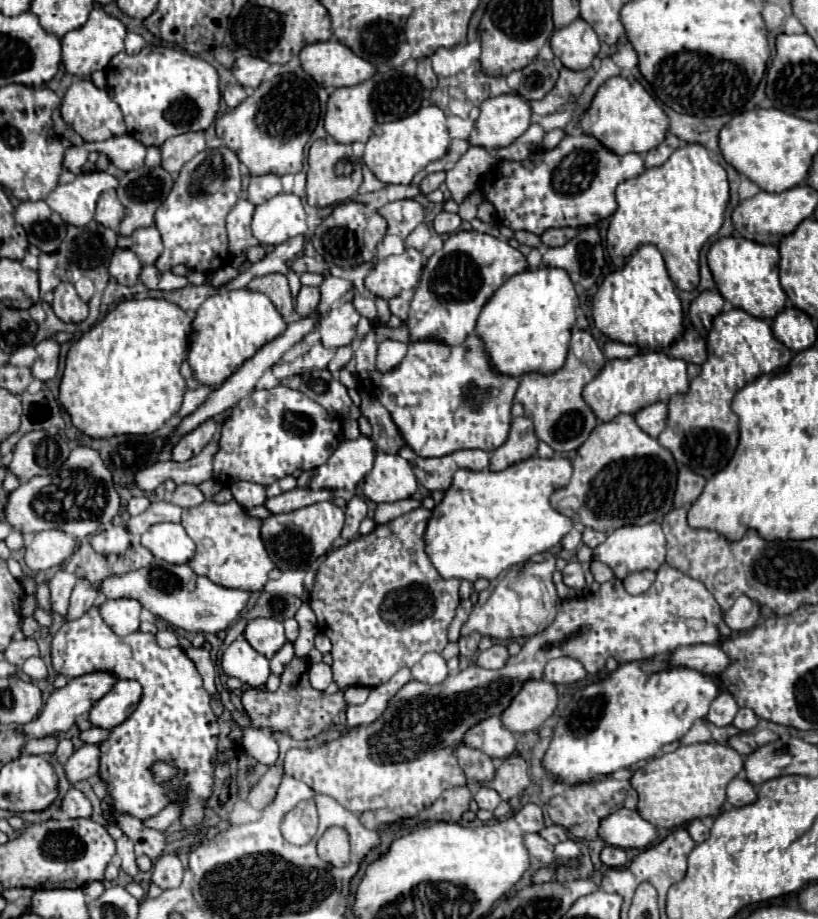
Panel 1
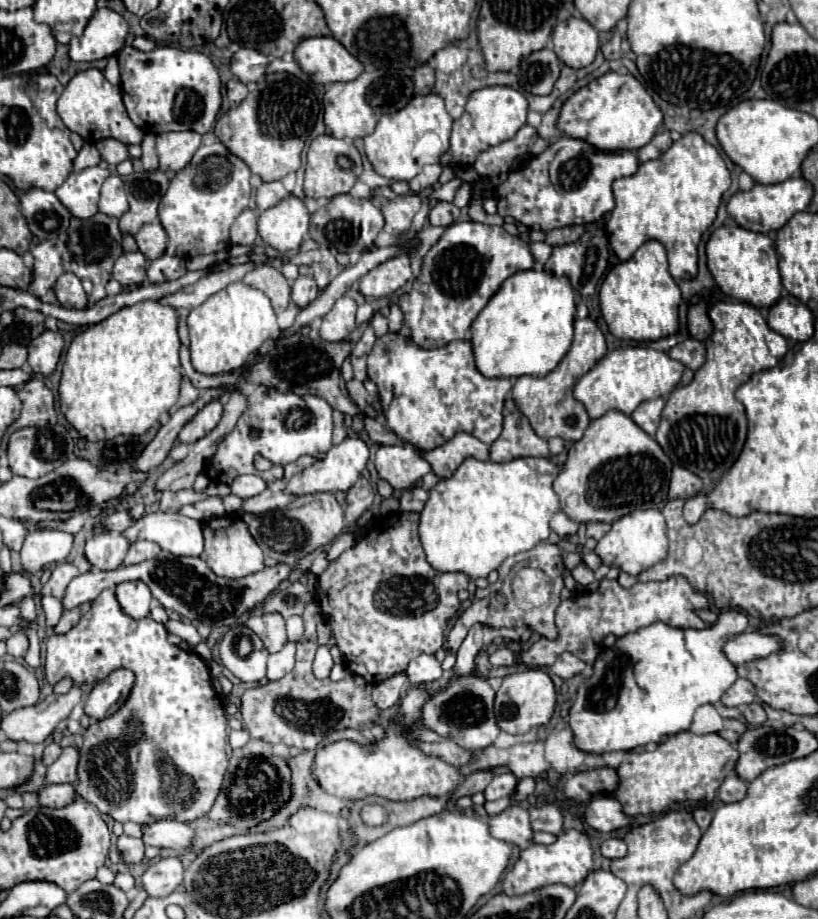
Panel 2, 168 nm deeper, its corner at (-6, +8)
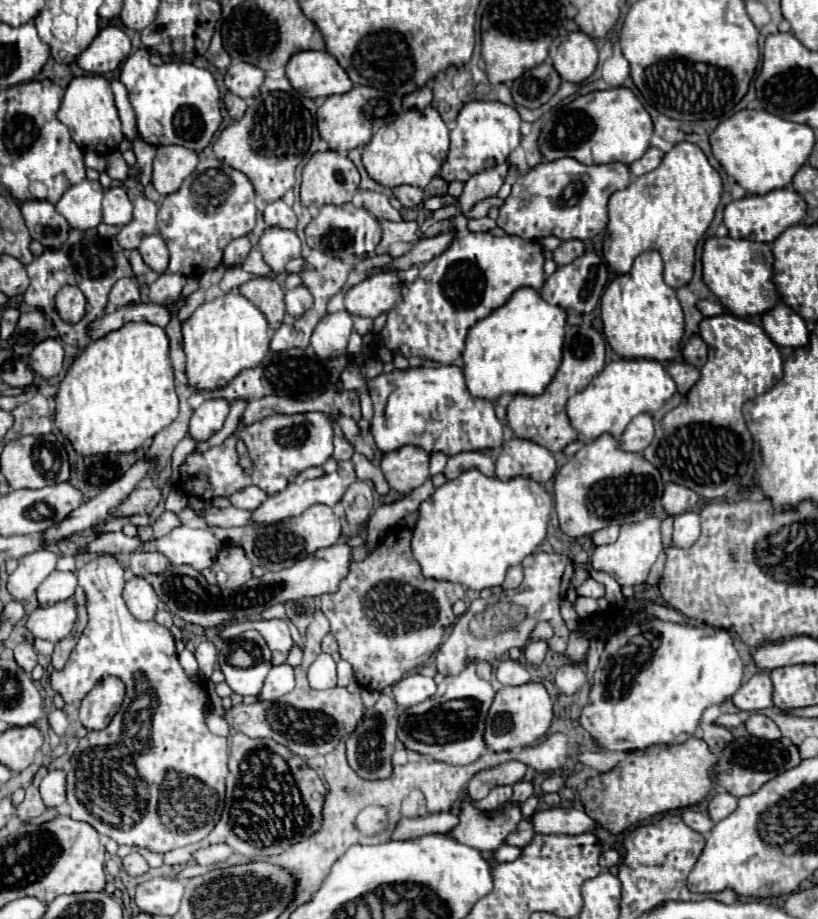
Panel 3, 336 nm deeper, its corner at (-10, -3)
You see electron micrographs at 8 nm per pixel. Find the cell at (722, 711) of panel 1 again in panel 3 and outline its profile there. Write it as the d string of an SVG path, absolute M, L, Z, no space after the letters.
M767 672L755 674L749 682L743 684L743 688L739 688L739 692L735 692L731 700L739 710L745 710L745 712L757 712L757 710L769 708L773 704L769 674Z

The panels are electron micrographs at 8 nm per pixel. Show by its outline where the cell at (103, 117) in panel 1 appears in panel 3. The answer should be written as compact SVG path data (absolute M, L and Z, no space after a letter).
M77 76L77 78L73 78L65 90L57 118L71 130L73 140L79 144L79 148L83 152L107 154L111 150L117 150L117 146L125 138L123 130L121 130L117 106L113 100L111 84L103 76Z

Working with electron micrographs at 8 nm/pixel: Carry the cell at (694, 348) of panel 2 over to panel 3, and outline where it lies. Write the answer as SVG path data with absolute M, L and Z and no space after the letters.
M673 362L673 364L669 364L667 372L675 380L681 394L687 394L691 390L691 386L701 378L699 368L695 368L693 364L687 364L687 362Z

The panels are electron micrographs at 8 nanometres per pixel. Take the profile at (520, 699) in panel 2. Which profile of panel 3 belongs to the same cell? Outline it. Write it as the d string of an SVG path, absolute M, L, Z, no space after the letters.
M527 682L521 686L503 686L495 694L491 712L487 714L487 728L485 728L487 746L495 752L531 746L547 734L551 720L553 720L553 704L543 684Z

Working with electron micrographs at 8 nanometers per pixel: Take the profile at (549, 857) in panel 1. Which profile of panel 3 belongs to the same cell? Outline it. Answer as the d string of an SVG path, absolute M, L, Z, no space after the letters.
M467 800L461 804L459 828L449 834L455 836L455 840L463 840L463 844L471 844L471 848L492 854L505 844L507 836L517 828L517 822L521 818L523 816L519 812L519 806L505 806L499 816L487 818L485 812L477 810L473 802Z

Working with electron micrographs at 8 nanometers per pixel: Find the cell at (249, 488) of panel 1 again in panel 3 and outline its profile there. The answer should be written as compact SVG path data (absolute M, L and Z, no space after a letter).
M247 486L247 488L239 490L239 492L235 492L229 500L231 500L231 504L235 508L255 510L255 508L259 508L267 500L267 494L261 488L257 488L257 486Z

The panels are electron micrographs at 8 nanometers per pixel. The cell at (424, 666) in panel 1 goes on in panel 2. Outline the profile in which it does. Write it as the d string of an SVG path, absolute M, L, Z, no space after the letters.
M419 655L417 659L409 663L405 673L411 685L421 685L421 683L439 679L443 675L443 669L441 669L441 663L433 655Z

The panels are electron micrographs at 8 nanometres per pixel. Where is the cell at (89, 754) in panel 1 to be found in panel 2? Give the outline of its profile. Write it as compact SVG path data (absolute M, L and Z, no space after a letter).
M67 747L61 751L59 759L47 767L45 773L45 783L75 783L77 781L77 761L79 761L79 751L75 747Z

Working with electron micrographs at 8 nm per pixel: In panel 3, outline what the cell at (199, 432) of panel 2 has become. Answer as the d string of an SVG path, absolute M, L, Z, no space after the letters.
M205 400L193 412L193 418L189 424L189 436L195 442L207 440L211 434L221 430L227 414L229 414L229 402L227 400Z

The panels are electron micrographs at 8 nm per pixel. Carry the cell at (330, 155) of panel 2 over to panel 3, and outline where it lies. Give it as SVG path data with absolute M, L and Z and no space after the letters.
M327 150L327 152L317 152L311 156L311 160L305 164L303 168L303 182L301 182L301 204L303 206L325 206L325 204L345 204L351 202L353 194L359 190L359 172L355 168L355 164L335 152L335 150Z

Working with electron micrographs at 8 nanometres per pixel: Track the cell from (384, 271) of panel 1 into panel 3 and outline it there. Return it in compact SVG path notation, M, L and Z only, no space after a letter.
M379 272L359 284L355 284L345 294L345 310L357 316L377 318L389 312L399 300L403 282L393 272Z

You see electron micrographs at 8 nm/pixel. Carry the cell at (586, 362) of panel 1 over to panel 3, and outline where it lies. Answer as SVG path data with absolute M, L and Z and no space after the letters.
M583 324L583 326L567 326L565 334L565 346L563 346L563 362L551 380L551 384L545 388L541 396L527 396L527 394L515 394L507 408L507 424L513 428L515 436L537 442L545 446L551 452L563 450L567 444L575 442L579 438L577 430L571 426L569 416L565 412L565 404L569 396L575 392L581 392L605 366L605 340L603 336Z

